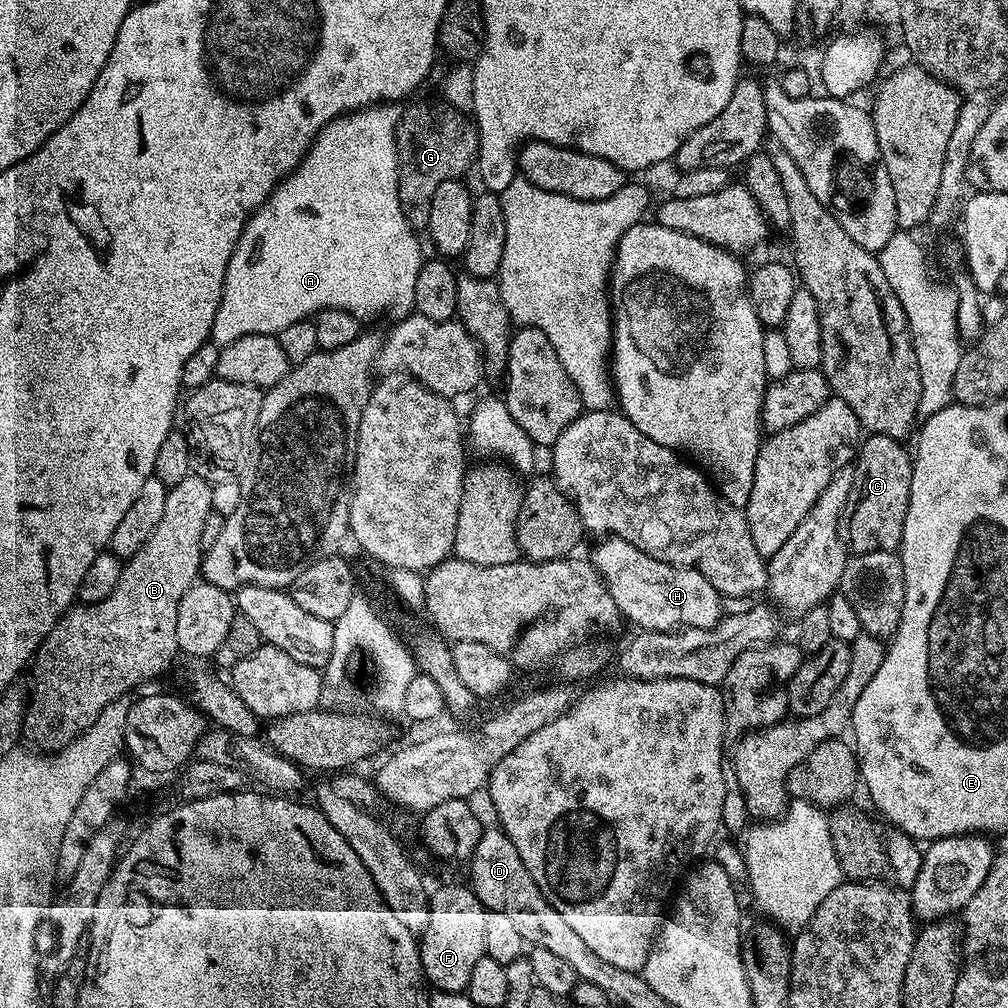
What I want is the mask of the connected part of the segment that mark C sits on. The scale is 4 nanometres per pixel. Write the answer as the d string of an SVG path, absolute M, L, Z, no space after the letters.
M868 434L861 439L860 446L856 450L856 459L854 467L851 469L854 478L854 486L850 486L850 498L846 498L846 506L840 515L840 540L844 543L845 548L852 554L866 554L874 550L886 550L887 552L896 552L900 547L902 538L904 537L904 523L906 522L906 510L910 502L910 482L912 481L912 461L913 453L904 449L905 445L894 438L886 438L886 434Z

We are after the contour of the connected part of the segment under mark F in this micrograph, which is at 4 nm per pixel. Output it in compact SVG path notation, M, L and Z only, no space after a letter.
M448 884L445 888L440 888L431 893L430 903L428 905L428 926L422 933L422 939L419 941L420 945L420 961L424 967L424 977L428 979L429 985L437 992L464 992L470 982L470 976L474 974L474 966L477 965L478 960L487 953L487 918L489 910L485 908L482 901L476 897L476 893L471 887L463 888L460 884Z

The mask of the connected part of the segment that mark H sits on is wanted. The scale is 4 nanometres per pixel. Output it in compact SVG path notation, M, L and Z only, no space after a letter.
M605 537L590 554L590 559L610 590L621 617L645 632L671 632L681 628L712 628L720 619L720 591L698 570L675 568L646 554L625 539Z

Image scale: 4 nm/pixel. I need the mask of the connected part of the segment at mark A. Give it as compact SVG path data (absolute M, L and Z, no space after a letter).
M396 102L371 104L369 108L360 108L357 112L350 112L347 116L339 116L332 120L312 141L308 147L308 154L300 161L300 166L289 172L275 190L268 196L268 201L261 208L257 208L248 217L248 224L242 230L242 238L238 238L238 246L230 258L230 266L226 270L226 282L222 290L222 302L218 306L218 314L214 318L214 326L210 339L221 346L234 342L246 334L266 334L274 336L290 322L307 320L315 317L316 313L327 308L338 308L354 313L362 322L368 322L371 316L380 316L383 312L392 311L393 317L403 318L414 308L414 282L418 282L418 270L422 263L420 256L420 240L408 219L398 198L398 174L400 163L396 153L396 127L400 121L401 105Z

